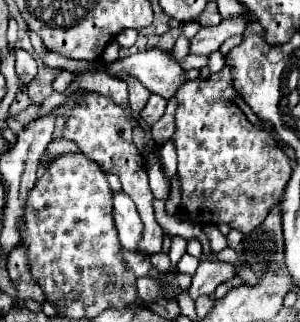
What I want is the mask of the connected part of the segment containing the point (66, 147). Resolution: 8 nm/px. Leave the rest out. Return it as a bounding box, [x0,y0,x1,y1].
[44,139,80,157]

